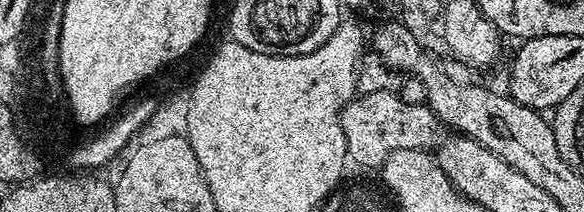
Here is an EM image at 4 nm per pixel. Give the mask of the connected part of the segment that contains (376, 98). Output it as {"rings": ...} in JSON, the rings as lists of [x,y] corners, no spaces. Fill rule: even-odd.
{"rings":[[[380,91],[379,93],[358,94],[356,97],[348,100],[345,106],[341,108],[345,112],[345,131],[348,132],[349,145],[352,147],[353,155],[357,159],[365,160],[365,163],[377,163],[386,151],[395,147],[416,146],[419,143],[432,144],[434,142],[435,131],[439,128],[439,121],[432,110],[425,104],[408,104],[401,99],[400,94],[392,91]]]}

